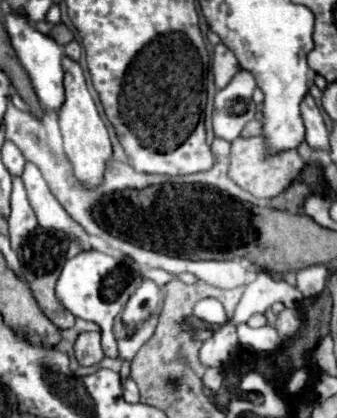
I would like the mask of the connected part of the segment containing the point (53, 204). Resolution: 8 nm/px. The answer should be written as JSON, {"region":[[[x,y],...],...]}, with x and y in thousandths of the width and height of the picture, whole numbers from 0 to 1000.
{"region":[[[77,390],[71,414],[65,414],[65,433],[71,433],[89,490],[107,510],[119,543],[184,553],[214,581],[231,581],[237,596],[249,596],[249,600],[273,596],[261,581],[261,557],[166,481],[166,471],[148,462],[148,452],[107,395]]]}

